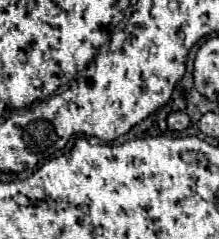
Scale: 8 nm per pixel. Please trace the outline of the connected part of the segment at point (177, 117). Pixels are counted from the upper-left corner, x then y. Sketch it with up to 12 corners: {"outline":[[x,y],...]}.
{"outline":[[184,112],[168,116],[168,128],[180,132],[190,126]]}

